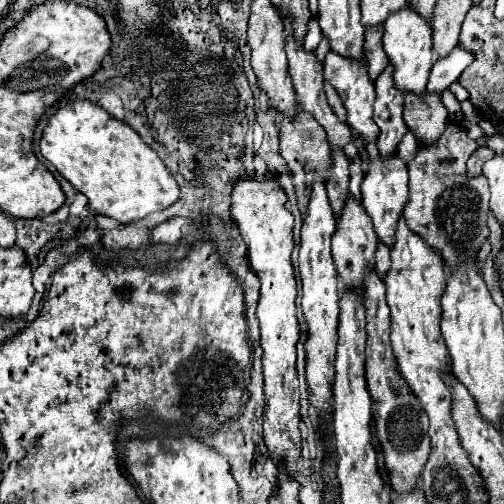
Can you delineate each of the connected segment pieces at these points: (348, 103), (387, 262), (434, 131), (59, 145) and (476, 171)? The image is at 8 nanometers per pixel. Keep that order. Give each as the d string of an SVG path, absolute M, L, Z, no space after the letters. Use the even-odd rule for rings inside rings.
M333 52L327 54L325 66L323 66L323 76L331 86L337 90L339 98L343 100L343 106L347 110L347 124L363 138L365 144L375 142L379 136L379 126L373 122L373 102L375 102L375 86L367 76L367 66L365 64L349 64L343 56L333 56Z
M379 242L379 250L377 250L377 276L381 278L381 280L385 280L385 276L387 276L387 272L389 272L389 268L391 268L391 258L389 258L389 250L387 250L387 246L385 244L381 244Z
M405 94L405 124L415 134L417 142L429 146L441 138L447 124L447 108L441 102L441 96L425 94L425 100L417 100L417 96Z
M73 100L71 104L59 108L45 126L39 148L43 158L51 162L57 168L57 172L75 186L77 192L89 198L89 206L97 214L105 214L121 224L131 224L135 220L141 220L147 214L155 210L165 210L179 200L177 182L173 180L171 172L157 156L157 152L149 148L129 124L113 118L99 104L93 104L91 100Z
M479 148L479 150L469 158L469 164L467 164L469 176L479 176L479 174L481 174L481 166L483 166L489 158L493 158L493 156L495 156L493 150L489 150L489 148Z

